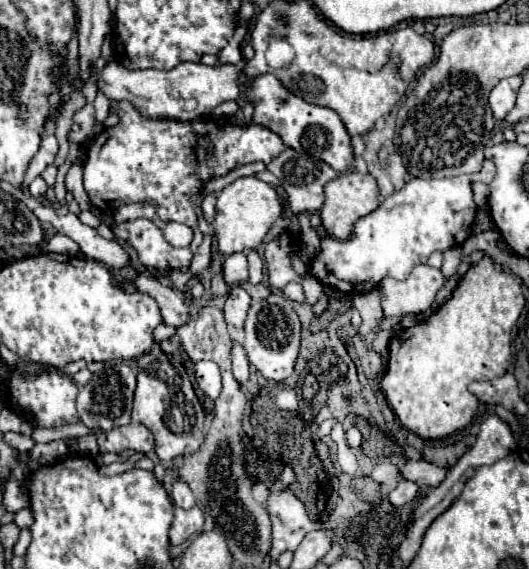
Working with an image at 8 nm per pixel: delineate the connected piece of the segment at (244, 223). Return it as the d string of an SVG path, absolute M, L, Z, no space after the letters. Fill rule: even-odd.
M244 176L234 180L218 194L216 202L216 218L212 228L218 238L218 250L222 254L256 250L280 216L282 216L282 202L272 186L258 180L256 176Z

